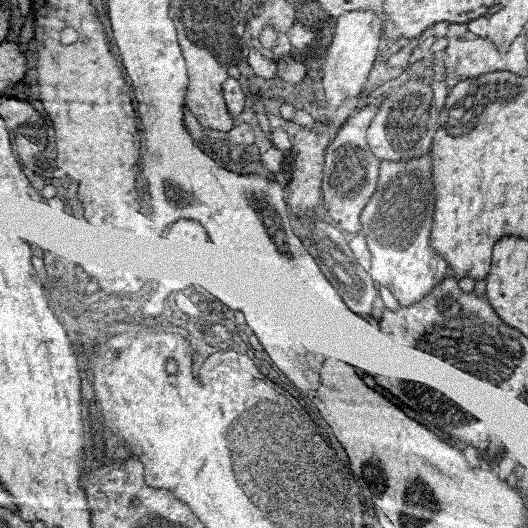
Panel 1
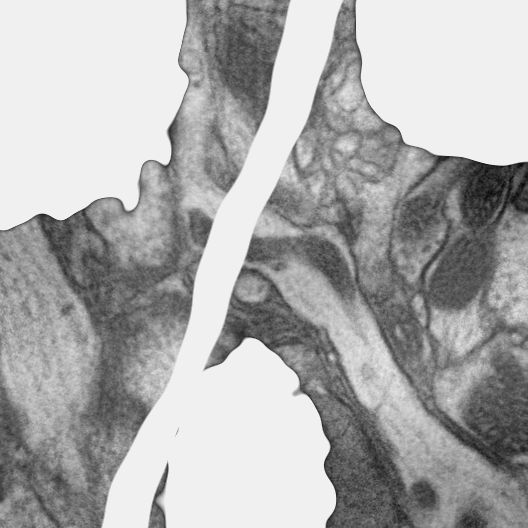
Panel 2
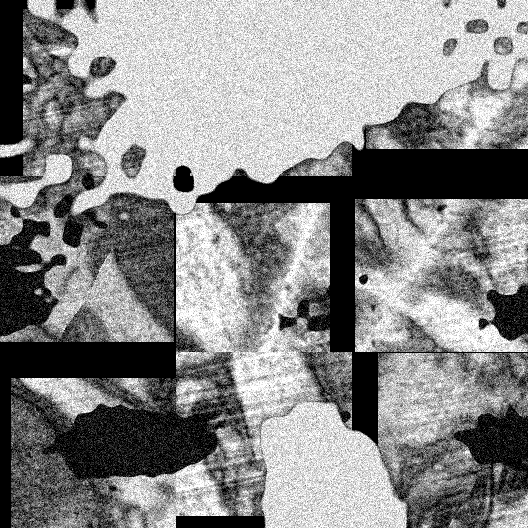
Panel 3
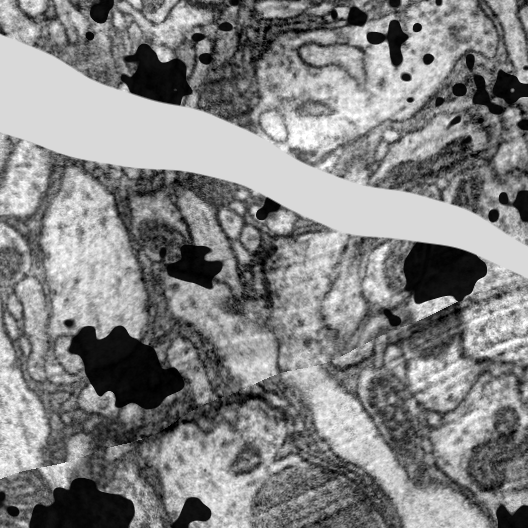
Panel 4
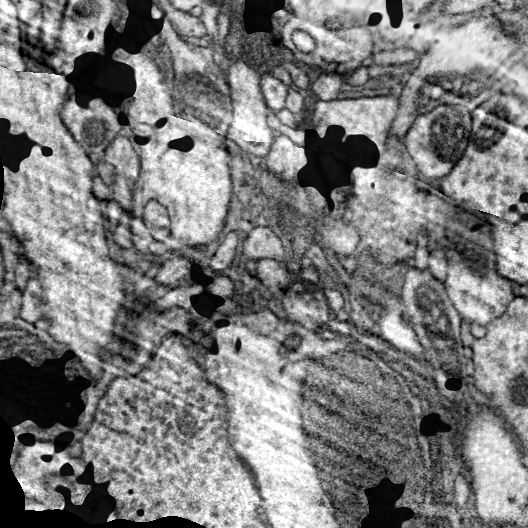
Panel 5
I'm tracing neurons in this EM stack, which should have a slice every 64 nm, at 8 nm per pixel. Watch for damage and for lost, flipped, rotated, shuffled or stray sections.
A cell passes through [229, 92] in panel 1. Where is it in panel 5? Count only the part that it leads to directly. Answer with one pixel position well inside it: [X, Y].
[275, 93]

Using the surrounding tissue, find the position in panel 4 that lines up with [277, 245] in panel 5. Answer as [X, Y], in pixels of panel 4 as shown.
[196, 360]

